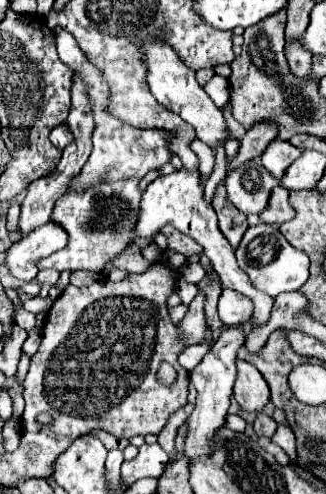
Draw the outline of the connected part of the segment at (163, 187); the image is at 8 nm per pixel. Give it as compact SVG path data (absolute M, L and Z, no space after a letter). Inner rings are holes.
M175 170L173 174L167 176L159 176L157 180L153 180L143 196L141 196L141 204L139 204L139 216L135 220L135 230L133 240L143 240L143 238L155 238L159 234L159 230L171 224L173 228L177 228L183 234L189 234L193 240L197 240L203 248L205 248L205 256L211 260L213 270L219 274L223 288L231 288L235 292L241 292L243 296L249 296L255 310L253 310L253 318L251 318L251 326L253 330L265 326L265 322L271 316L271 308L273 308L273 298L269 298L267 294L263 294L261 290L257 290L251 282L249 276L237 266L235 254L227 242L227 238L223 238L219 226L217 226L217 214L215 210L203 200L203 182L199 172L187 172L187 170Z

